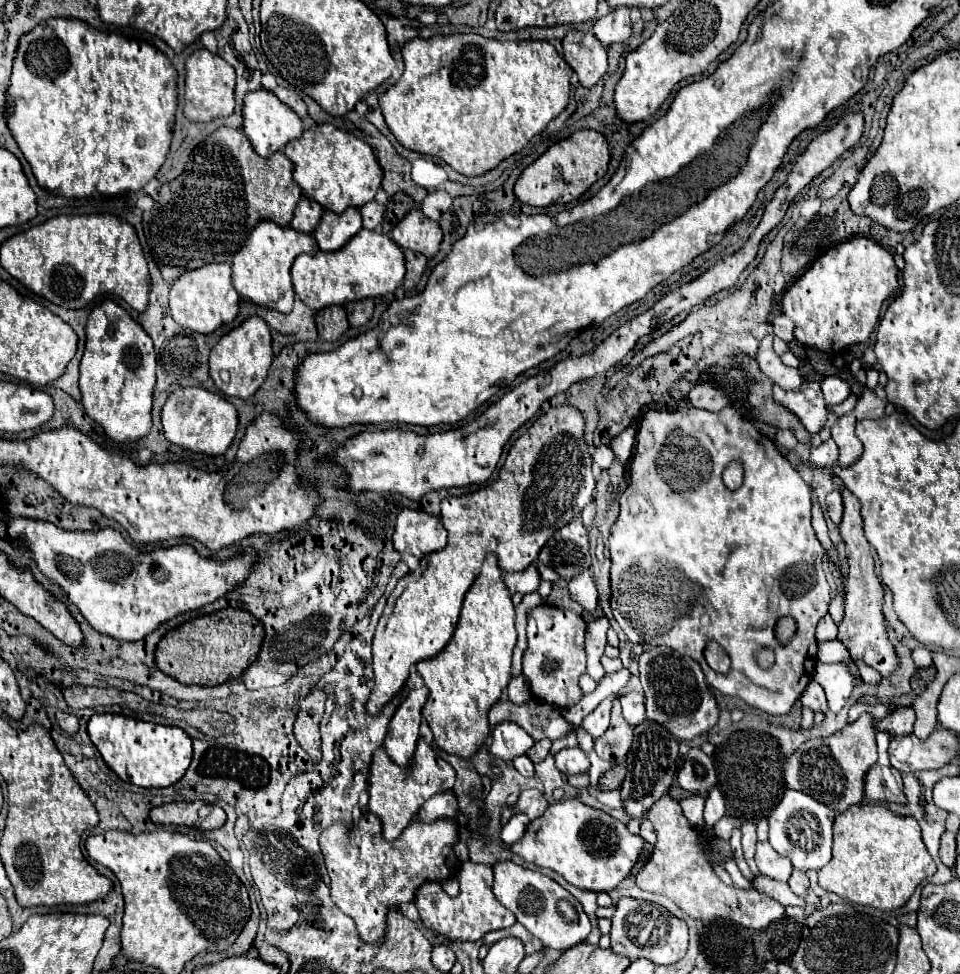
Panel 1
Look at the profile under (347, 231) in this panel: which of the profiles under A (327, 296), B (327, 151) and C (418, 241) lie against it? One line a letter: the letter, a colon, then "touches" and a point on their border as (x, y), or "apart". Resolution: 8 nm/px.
A: touches (344, 244)
B: touches (341, 211)
C: apart

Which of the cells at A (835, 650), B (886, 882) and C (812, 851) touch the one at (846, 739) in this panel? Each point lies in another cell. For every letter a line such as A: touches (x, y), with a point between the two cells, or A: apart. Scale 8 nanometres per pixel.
A: apart
B: touches (848, 808)
C: touches (814, 798)

